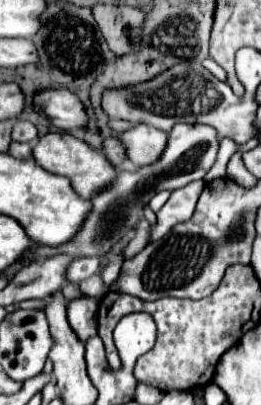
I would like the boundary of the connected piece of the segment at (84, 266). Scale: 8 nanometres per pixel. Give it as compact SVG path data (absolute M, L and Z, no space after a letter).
M77 258L69 264L69 270L65 270L65 280L71 284L79 284L81 280L93 276L97 268L99 268L99 258Z

